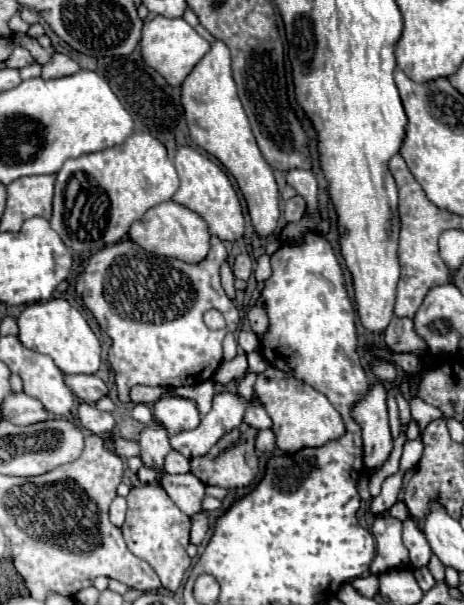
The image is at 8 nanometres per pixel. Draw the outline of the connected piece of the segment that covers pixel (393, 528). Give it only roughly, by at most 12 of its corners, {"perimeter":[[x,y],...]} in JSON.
{"perimeter":[[376,519],[372,575],[410,569],[402,521]]}

